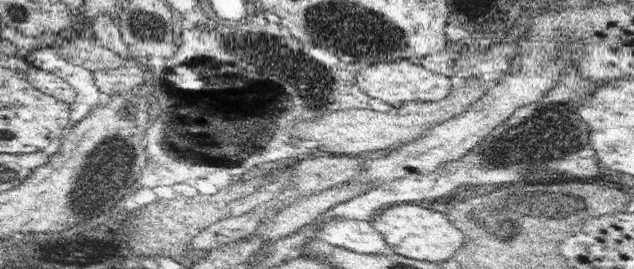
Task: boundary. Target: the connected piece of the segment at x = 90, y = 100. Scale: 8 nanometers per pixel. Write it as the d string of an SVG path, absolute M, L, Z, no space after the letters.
M39 49L39 57L25 57L26 62L35 63L37 67L46 71L53 71L59 75L76 92L75 103L70 105L71 125L77 123L89 114L89 111L97 107L98 87L93 83L90 70L83 67L75 67L74 64L60 57L53 57L53 51Z

